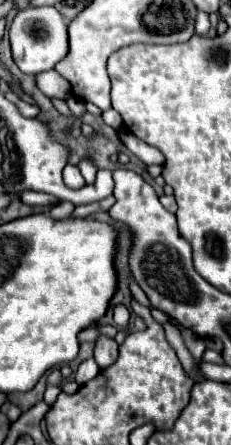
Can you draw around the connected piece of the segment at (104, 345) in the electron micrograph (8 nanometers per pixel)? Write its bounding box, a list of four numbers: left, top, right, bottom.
[94,335,118,369]

